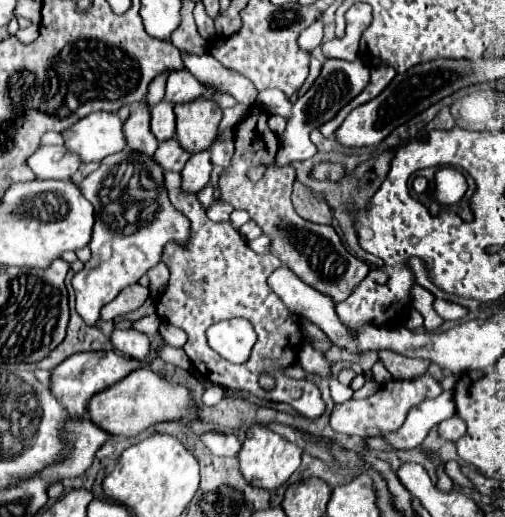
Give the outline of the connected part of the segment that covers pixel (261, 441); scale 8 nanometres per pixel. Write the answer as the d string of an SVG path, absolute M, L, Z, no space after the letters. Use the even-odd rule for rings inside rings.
M255 424L247 430L247 438L245 438L243 448L239 452L241 474L245 476L245 480L249 484L255 484L255 486L267 488L267 490L275 490L281 484L285 484L289 480L289 476L299 468L301 454L303 454L303 450L297 444L283 440L283 436L279 436L277 432L273 432L267 426Z

